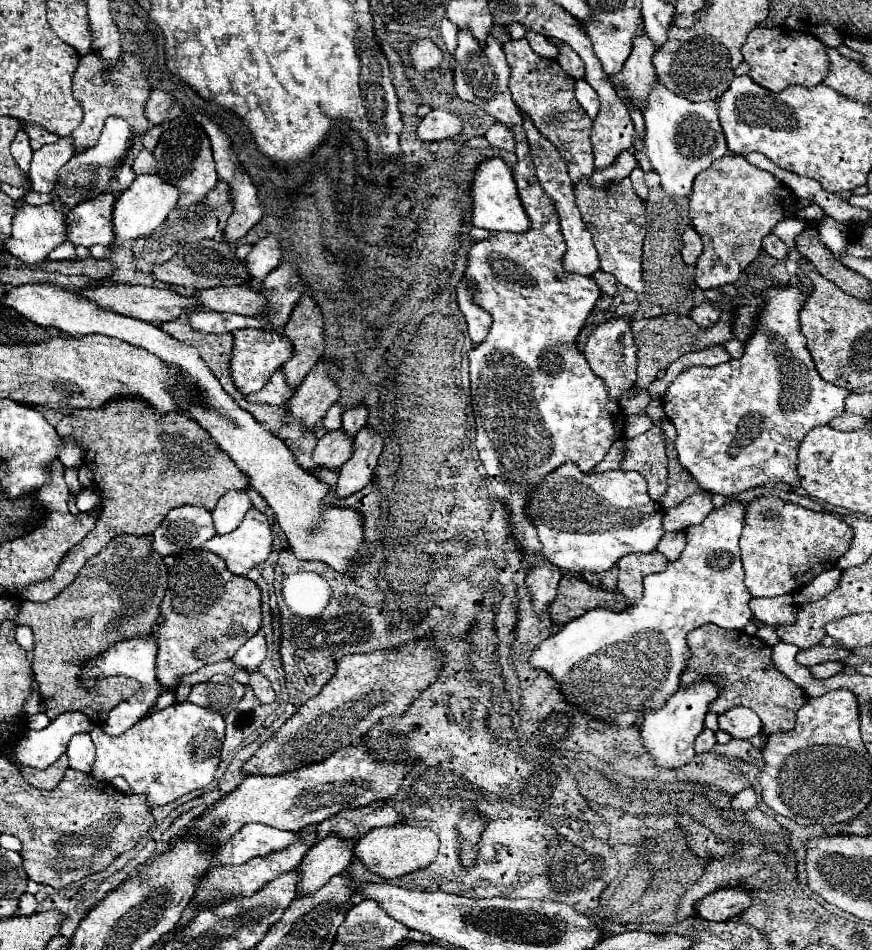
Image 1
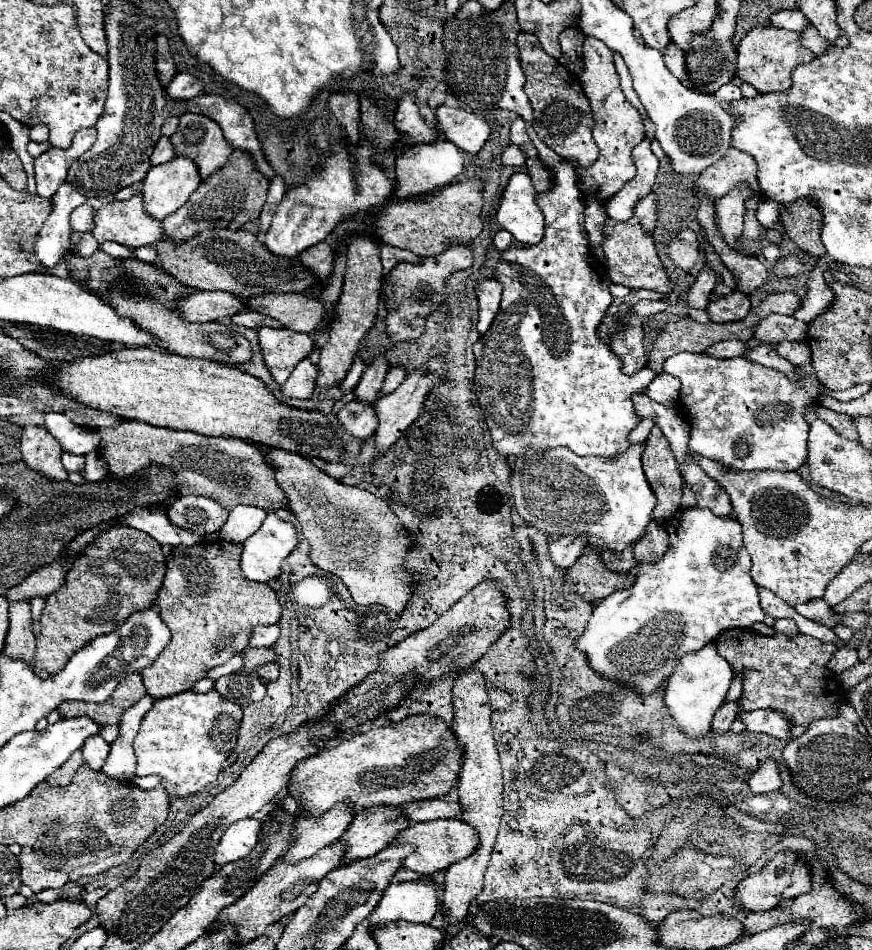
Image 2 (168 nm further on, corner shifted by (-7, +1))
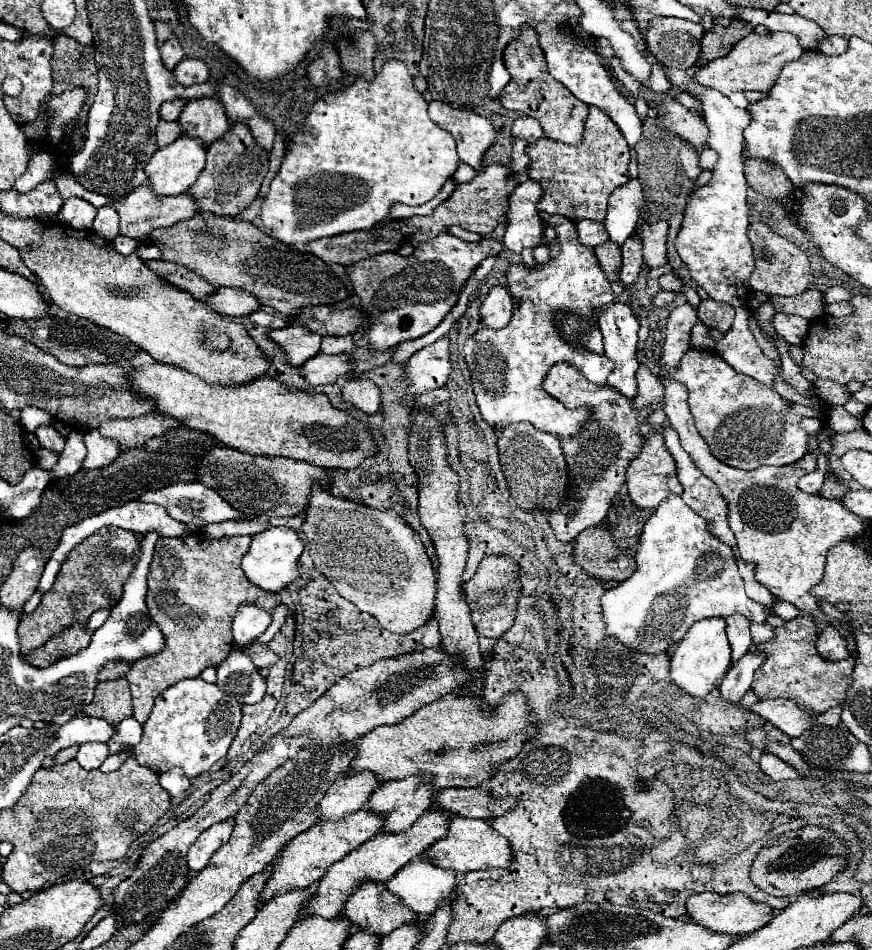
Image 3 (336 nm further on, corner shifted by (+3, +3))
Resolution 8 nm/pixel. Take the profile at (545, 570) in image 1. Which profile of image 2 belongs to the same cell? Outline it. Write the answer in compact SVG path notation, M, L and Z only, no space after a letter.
M560 537L550 543L550 559L558 571L568 571L582 555L586 541L580 537Z

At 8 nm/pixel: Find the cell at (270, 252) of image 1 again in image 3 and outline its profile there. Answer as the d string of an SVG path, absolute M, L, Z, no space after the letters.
M388 59L374 79L358 77L348 87L324 93L312 105L312 119L306 119L306 137L302 133L292 137L280 171L264 197L262 223L270 237L288 245L348 231L368 231L388 217L394 203L424 205L434 199L456 167L458 155L452 135L428 117L428 101L416 91L406 65L398 59Z

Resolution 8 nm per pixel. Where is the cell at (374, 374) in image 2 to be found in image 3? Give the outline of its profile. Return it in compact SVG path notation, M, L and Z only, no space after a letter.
M444 231L416 247L408 257L388 251L344 267L352 289L360 297L360 305L372 319L368 327L370 349L382 351L430 333L456 305L458 293L466 285L472 271L486 257L498 255L500 251L502 243L498 239L488 237L480 243L470 243Z

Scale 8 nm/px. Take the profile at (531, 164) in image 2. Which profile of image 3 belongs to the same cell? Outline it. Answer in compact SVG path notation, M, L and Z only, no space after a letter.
M590 107L588 119L584 123L582 141L578 145L564 145L562 141L538 139L526 147L530 157L528 177L538 181L544 189L544 197L538 203L538 211L548 215L564 215L570 221L594 219L604 223L606 203L614 189L628 183L628 163L630 147L614 127L612 119L604 115L598 107Z

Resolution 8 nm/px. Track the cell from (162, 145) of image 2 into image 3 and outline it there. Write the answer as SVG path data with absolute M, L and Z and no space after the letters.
M162 121L158 125L158 131L156 131L156 141L158 141L158 147L164 147L168 143L172 143L174 139L182 137L184 129L176 123L176 121Z

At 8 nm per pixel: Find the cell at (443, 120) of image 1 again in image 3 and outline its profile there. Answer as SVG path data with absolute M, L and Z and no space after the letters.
M432 101L428 109L432 121L450 131L458 145L460 161L468 163L476 171L484 169L484 155L496 141L496 129L488 117L476 115L464 109L452 109L450 105Z

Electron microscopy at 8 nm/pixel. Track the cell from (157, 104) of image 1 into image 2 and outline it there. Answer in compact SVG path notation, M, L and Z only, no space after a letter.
M178 73L166 87L166 97L172 101L188 101L202 93L202 83L190 73Z

